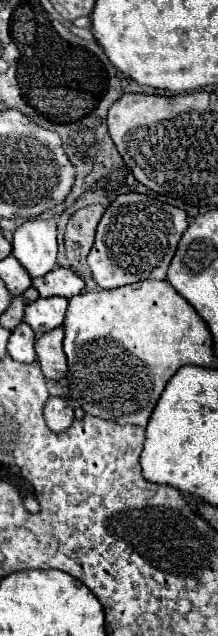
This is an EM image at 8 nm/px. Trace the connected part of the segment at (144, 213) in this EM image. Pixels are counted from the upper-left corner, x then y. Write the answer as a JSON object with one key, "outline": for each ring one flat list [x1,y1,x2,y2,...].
{"outline":[[119,195,103,213,93,249,87,257,93,279,101,289,117,289,145,279,165,279,177,243,187,229,187,213,151,195]]}

